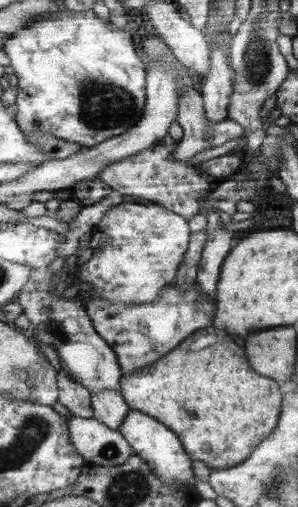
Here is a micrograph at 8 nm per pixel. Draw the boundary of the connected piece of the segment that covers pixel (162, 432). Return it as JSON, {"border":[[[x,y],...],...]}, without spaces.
{"border":[[[131,409],[125,417],[120,431],[131,443],[134,453],[149,463],[149,467],[165,481],[166,485],[177,489],[195,488],[196,476],[193,474],[193,466],[191,466],[193,460],[186,452],[180,436],[177,436],[177,433],[173,432],[173,429],[169,428],[168,425],[163,424],[154,416],[149,416],[149,413]]]}

